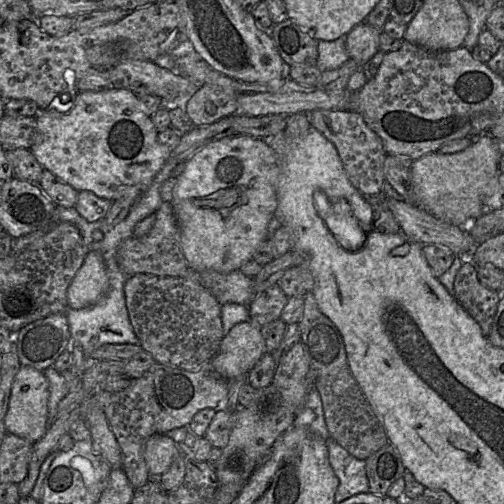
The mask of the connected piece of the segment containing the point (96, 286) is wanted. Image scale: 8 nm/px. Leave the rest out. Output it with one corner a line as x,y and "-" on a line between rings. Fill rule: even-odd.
90,250
67,289
69,308
83,309
99,301
108,289
105,263
100,252

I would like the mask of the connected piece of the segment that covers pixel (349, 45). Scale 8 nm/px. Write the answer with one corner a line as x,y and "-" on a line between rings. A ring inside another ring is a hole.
367,23
356,26
346,36
346,50
350,59
362,66
368,62
379,49
379,37
382,30
378,30

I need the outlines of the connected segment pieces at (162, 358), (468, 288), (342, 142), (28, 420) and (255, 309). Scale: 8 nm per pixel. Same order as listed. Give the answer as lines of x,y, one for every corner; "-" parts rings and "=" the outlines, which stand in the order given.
136,274
124,285
129,319
141,347
158,364
196,371
214,357
221,345
221,305
194,276
=
466,261
457,272
453,296
479,324
482,334
487,337
502,295
480,283
476,266
471,261
=
317,109
307,114
311,127
335,145
349,181
359,192
364,196
383,195
382,188
386,181
384,162
388,154
381,138
368,126
362,115
356,111
332,109
=
21,366
11,389
8,411
5,416
6,431
31,443
38,441
49,427
48,398
49,383
44,372
31,366
=
278,284
269,287
250,302
248,310
251,321
263,326
280,319
288,299

